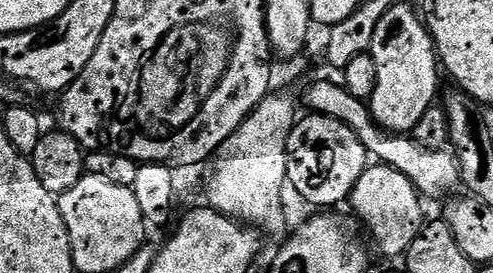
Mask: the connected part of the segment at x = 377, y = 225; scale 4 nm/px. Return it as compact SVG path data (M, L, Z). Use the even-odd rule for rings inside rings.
M371 165L351 191L349 206L355 210L354 218L362 224L365 231L367 226L367 231L371 234L372 241L379 246L381 254L403 257L425 222L423 207L419 202L421 196L409 181L409 177L405 177L405 173L392 167Z

